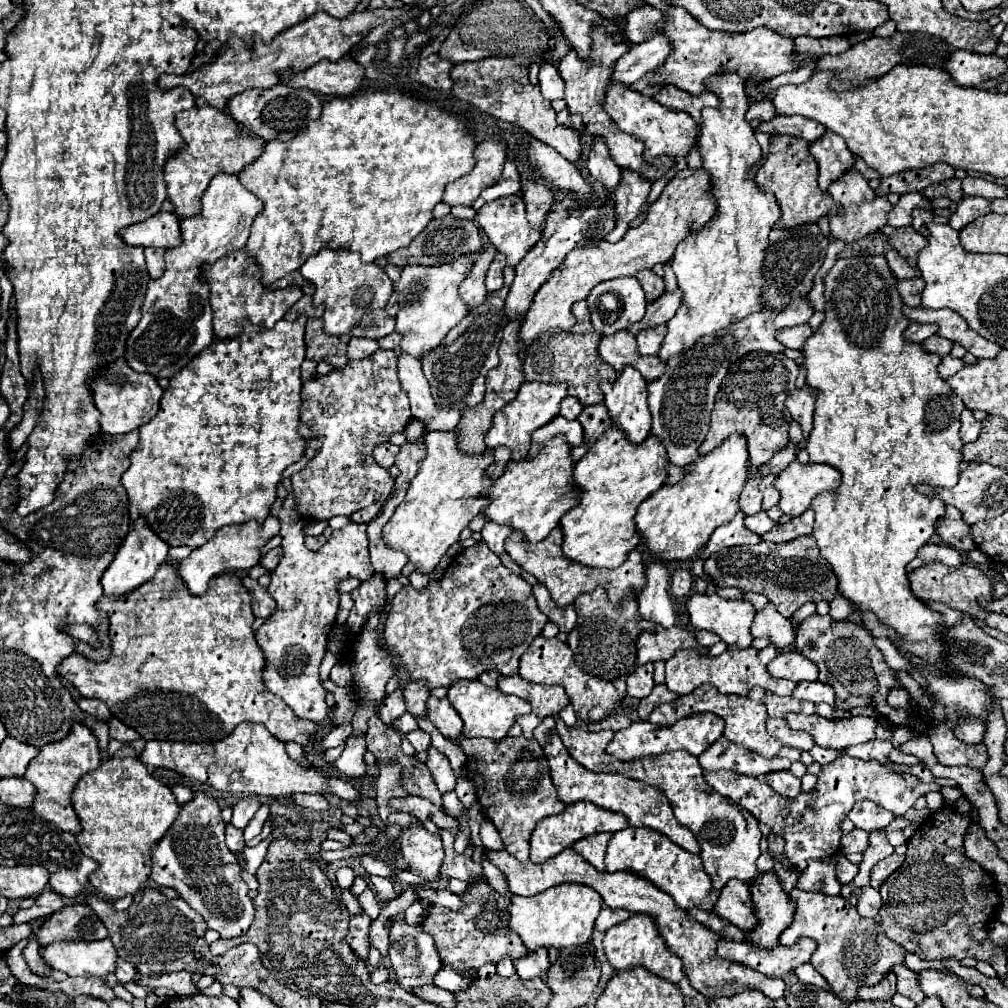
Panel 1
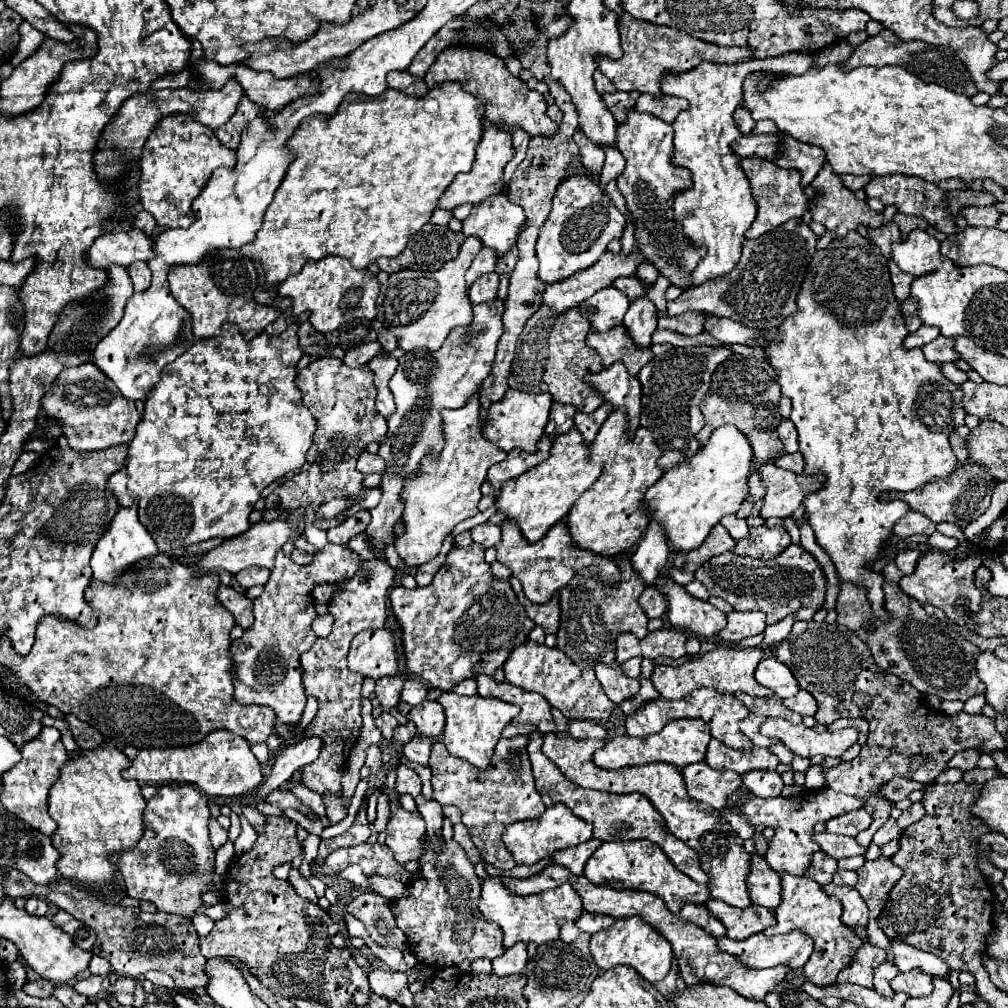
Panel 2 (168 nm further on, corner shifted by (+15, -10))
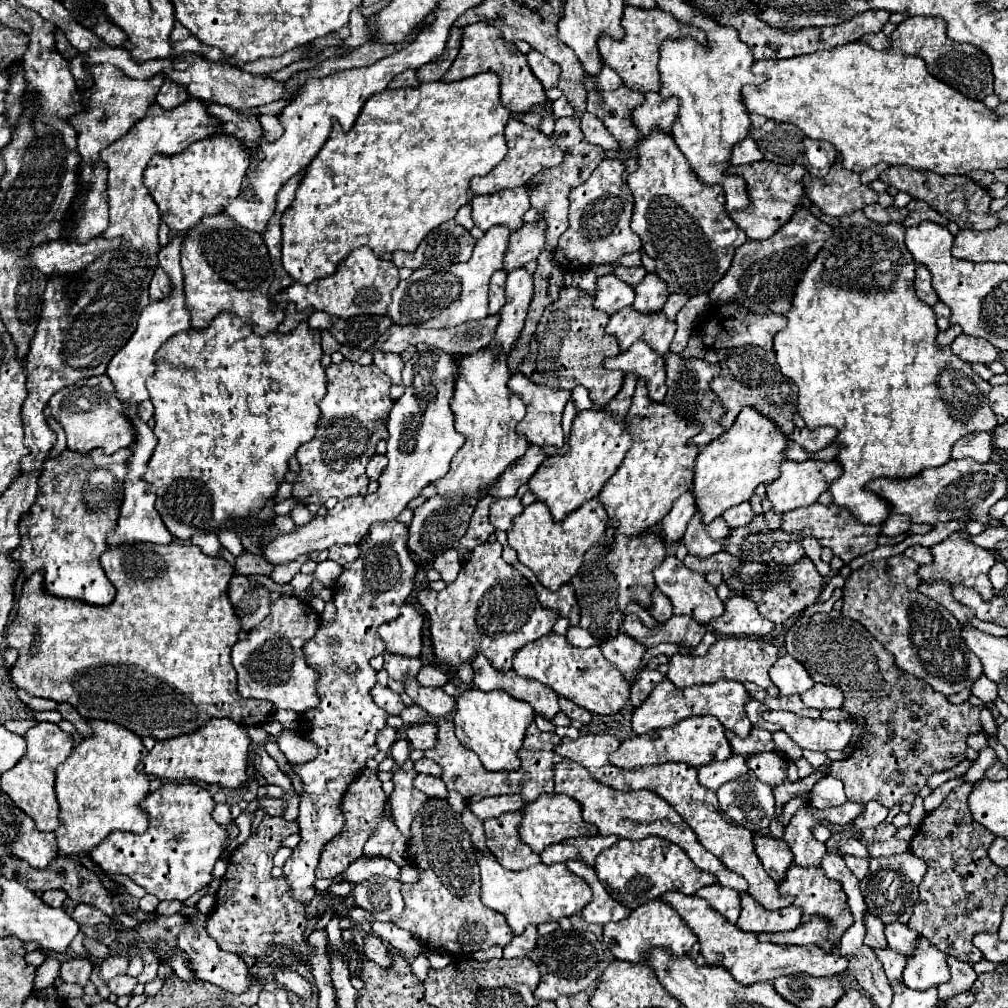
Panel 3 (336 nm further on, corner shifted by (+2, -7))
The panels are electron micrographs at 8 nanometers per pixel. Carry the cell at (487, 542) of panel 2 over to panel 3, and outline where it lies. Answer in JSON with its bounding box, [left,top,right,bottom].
[490,497,524,531]

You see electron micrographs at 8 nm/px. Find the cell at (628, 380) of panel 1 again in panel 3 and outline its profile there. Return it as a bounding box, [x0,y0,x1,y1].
[604,341,666,401]

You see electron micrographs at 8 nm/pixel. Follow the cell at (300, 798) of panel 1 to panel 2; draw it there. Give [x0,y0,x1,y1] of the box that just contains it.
[265,790,303,810]

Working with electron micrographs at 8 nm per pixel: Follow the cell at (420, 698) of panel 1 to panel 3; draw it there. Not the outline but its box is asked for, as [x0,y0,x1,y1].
[416,665,448,687]

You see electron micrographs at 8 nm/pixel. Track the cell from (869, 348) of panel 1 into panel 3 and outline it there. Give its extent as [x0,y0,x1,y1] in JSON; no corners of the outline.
[774,211,996,525]

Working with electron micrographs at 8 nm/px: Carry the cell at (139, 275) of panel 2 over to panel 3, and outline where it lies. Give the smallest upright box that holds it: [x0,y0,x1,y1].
[150,267,172,301]

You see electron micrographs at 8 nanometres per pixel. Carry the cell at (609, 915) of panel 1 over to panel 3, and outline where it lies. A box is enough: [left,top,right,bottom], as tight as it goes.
[566,861,630,925]

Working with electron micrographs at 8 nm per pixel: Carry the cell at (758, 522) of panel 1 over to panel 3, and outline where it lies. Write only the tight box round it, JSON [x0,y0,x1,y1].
[722,503,754,527]

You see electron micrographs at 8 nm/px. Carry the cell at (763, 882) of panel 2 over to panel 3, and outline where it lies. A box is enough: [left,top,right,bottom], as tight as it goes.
[754,833,792,881]

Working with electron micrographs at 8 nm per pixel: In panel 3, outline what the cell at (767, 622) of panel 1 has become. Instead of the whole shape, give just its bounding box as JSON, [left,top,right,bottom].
[710,595,774,637]

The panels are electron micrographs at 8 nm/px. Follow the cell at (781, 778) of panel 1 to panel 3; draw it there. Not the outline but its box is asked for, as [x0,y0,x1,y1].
[746,751,788,787]

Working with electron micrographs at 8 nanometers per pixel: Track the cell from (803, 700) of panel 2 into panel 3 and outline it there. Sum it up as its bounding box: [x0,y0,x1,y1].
[802,683,844,709]

